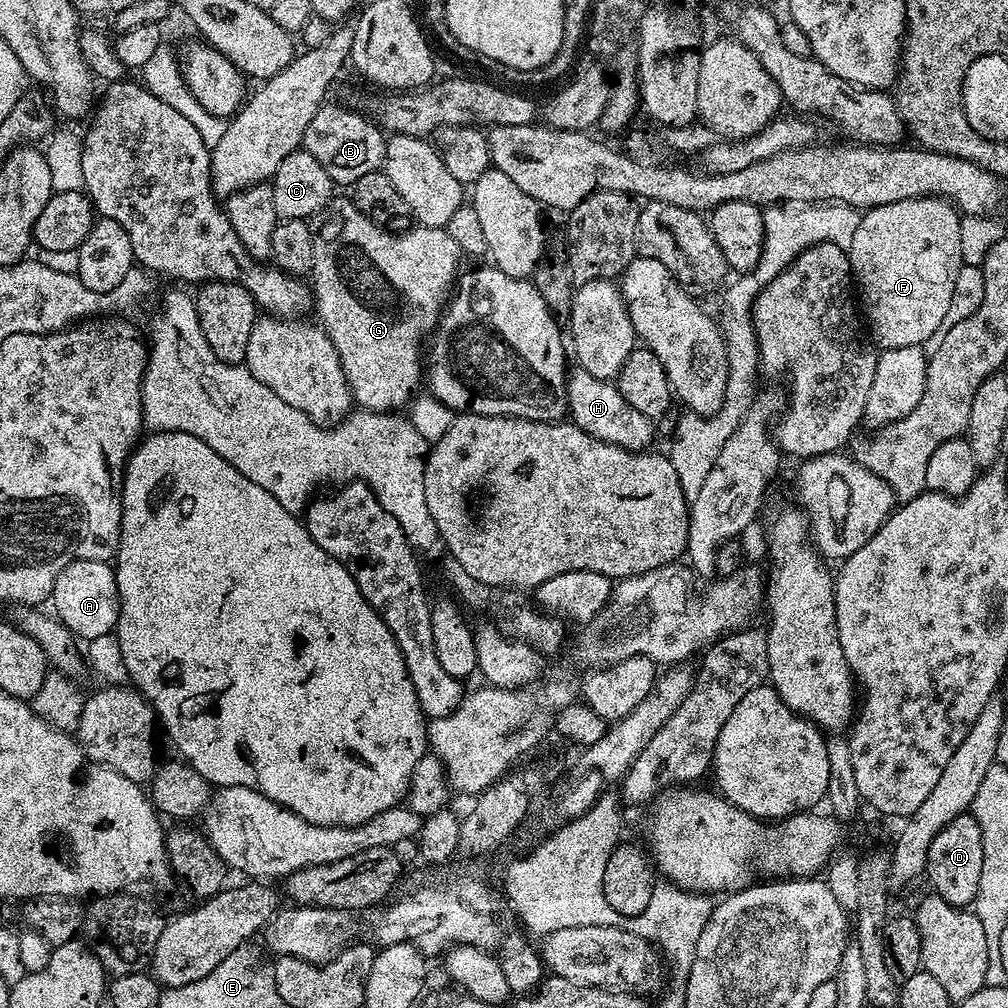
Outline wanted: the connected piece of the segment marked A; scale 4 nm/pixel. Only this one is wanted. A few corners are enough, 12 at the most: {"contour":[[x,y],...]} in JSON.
{"contour":[[71,560],[50,604],[73,637],[112,634],[115,567]]}

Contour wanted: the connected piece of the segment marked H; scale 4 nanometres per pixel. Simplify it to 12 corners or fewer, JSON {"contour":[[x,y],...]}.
{"contour":[[568,374],[571,423],[631,452],[651,445],[653,421],[613,381]]}

